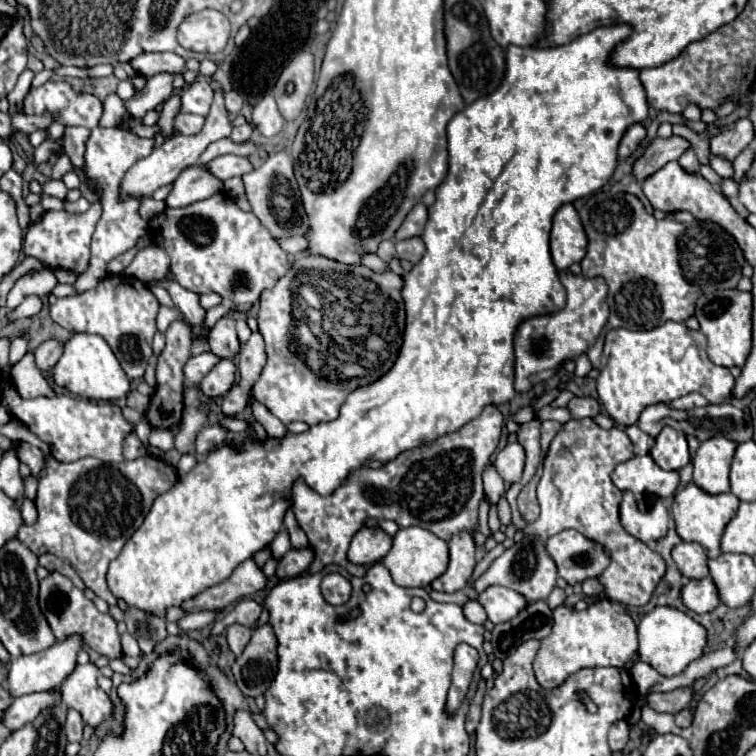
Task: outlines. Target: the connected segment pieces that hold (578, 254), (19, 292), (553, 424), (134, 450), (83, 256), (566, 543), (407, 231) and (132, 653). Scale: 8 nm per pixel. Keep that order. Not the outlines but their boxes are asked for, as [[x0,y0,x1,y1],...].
[[551,203,587,271],[7,269,57,309],[541,421,561,453],[123,431,147,459],[23,201,103,275],[547,531,609,583],[393,203,427,241],[121,633,141,657]]

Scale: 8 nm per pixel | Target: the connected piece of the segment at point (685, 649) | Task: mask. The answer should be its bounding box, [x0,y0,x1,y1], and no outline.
[637,607,707,677]

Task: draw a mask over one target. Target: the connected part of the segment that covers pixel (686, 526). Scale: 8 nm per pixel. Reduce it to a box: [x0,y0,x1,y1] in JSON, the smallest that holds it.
[671,481,739,559]

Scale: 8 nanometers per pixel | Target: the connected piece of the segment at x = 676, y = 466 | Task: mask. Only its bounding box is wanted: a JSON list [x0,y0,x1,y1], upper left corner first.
[651,427,691,471]

